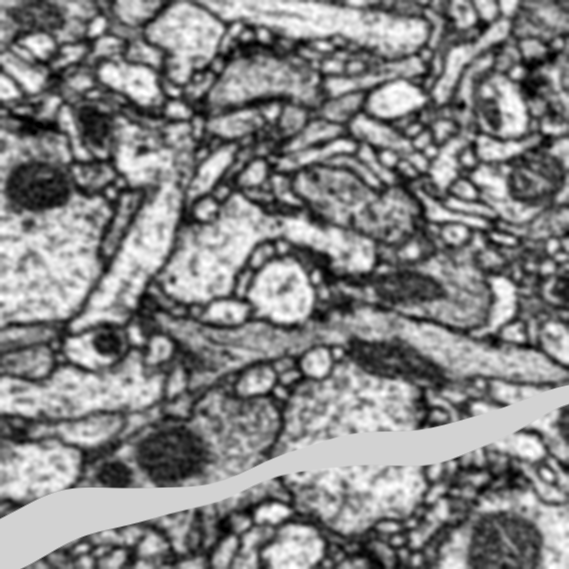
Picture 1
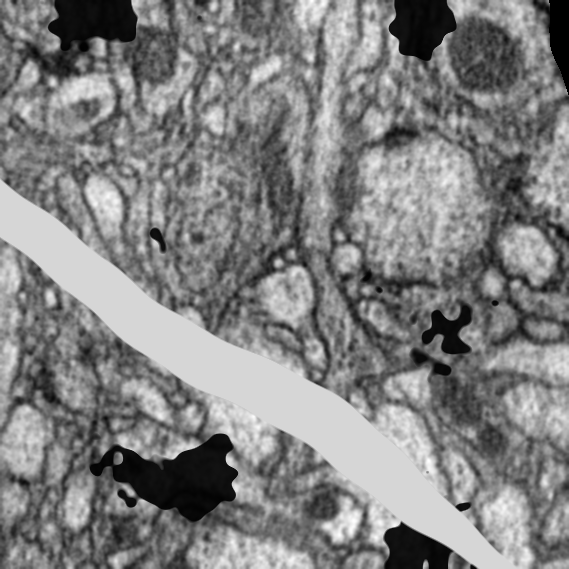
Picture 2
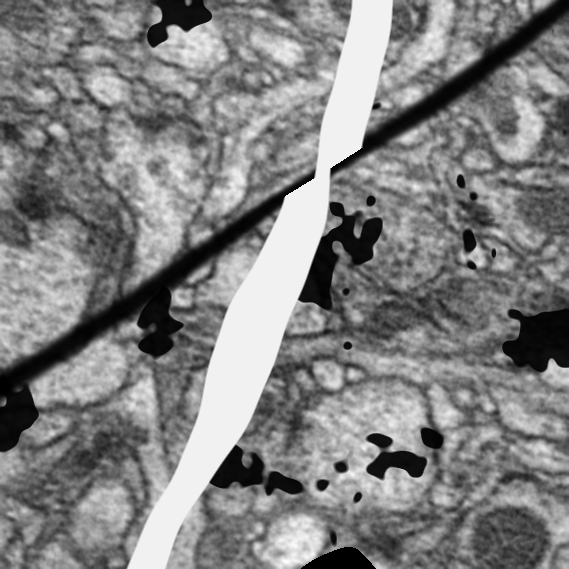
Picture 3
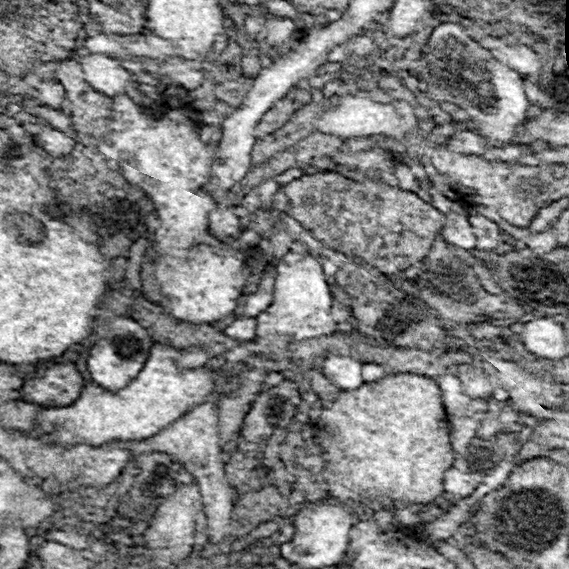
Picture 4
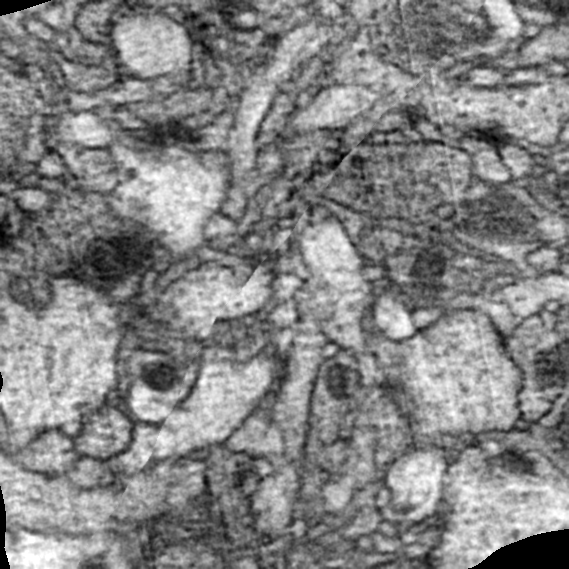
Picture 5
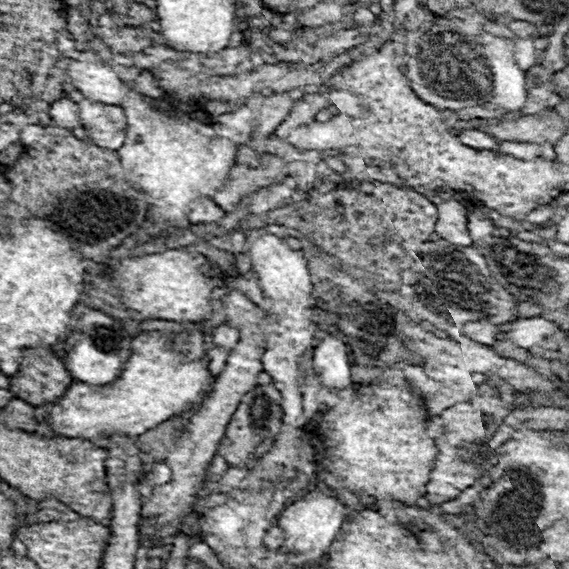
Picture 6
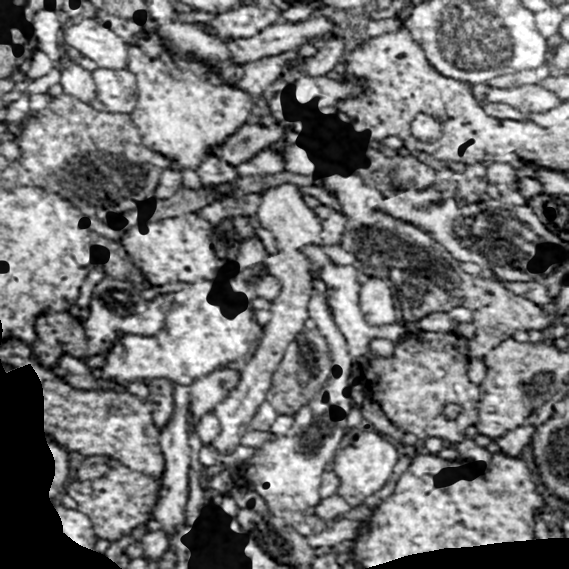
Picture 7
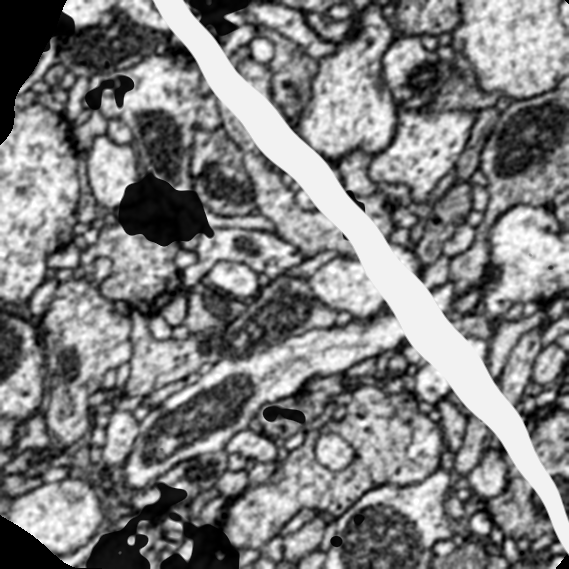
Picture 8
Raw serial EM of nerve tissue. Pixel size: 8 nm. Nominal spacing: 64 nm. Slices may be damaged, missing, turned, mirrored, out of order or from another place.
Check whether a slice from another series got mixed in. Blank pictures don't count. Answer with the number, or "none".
none

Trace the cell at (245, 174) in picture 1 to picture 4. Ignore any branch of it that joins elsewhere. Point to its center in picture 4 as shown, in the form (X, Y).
(267, 191)

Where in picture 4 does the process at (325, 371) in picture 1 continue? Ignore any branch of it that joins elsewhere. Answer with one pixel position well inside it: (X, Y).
(346, 373)

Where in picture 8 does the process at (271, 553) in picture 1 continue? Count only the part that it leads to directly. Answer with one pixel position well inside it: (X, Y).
(111, 169)

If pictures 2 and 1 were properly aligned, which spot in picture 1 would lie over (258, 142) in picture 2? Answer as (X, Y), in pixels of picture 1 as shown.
(432, 271)

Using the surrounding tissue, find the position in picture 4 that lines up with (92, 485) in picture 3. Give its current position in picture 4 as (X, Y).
(157, 515)

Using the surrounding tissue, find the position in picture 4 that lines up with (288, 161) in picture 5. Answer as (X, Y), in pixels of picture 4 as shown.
(283, 156)

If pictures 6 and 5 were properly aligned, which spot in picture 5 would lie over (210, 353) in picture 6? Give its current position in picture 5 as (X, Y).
(274, 339)

